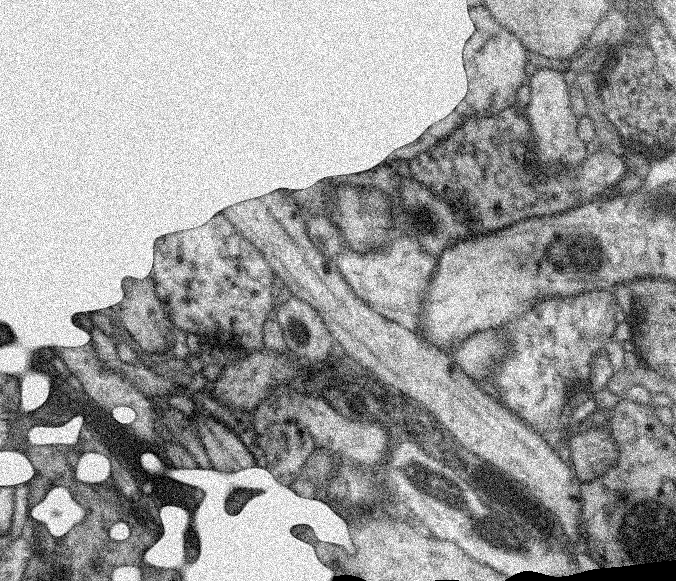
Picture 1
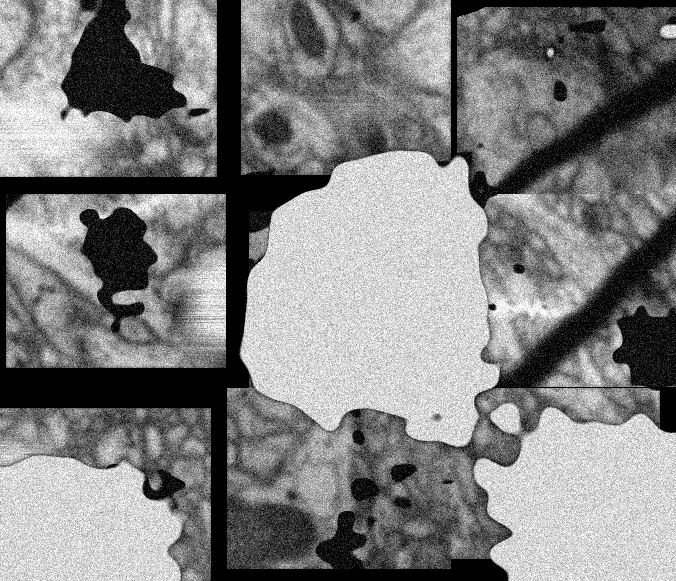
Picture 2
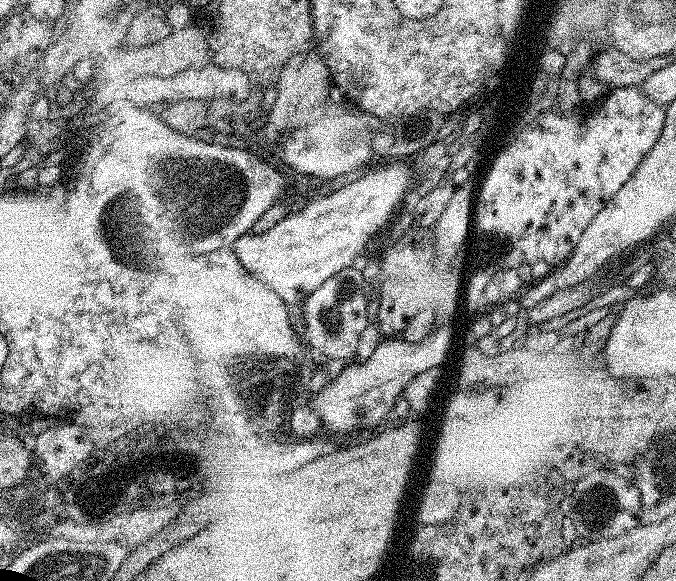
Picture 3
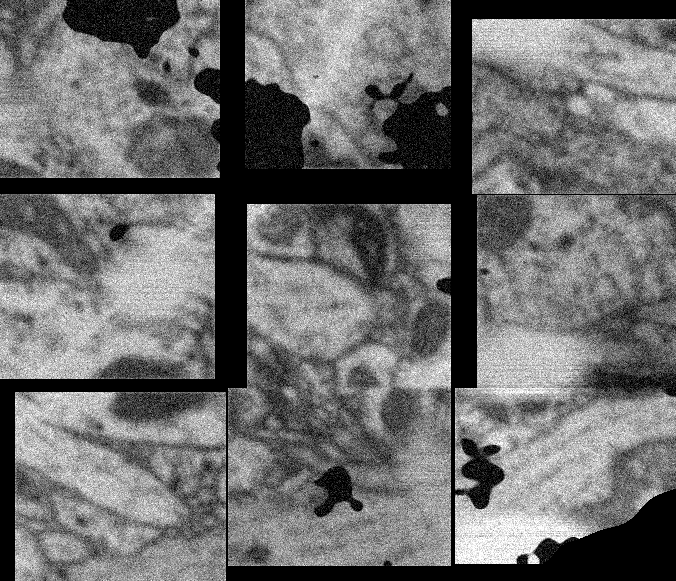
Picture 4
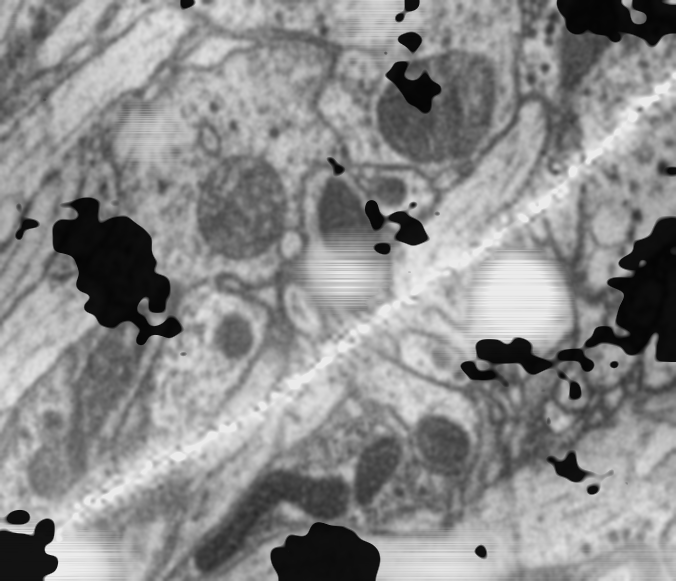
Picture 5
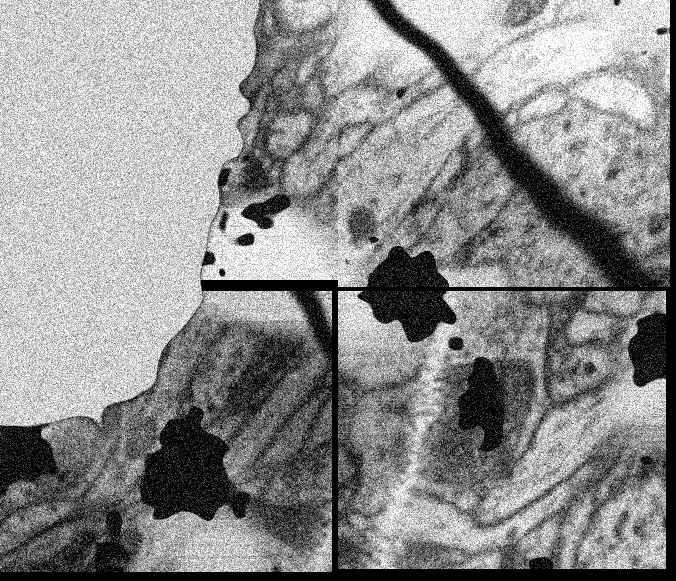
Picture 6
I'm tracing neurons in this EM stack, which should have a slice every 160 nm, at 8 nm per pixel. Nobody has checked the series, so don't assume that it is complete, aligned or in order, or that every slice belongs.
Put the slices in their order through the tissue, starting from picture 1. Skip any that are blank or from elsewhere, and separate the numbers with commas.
1, 2, 3, 4, 5, 6

